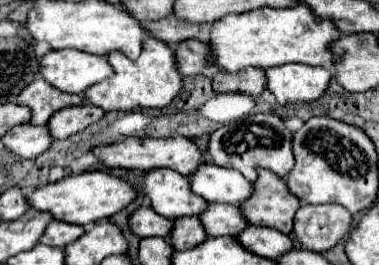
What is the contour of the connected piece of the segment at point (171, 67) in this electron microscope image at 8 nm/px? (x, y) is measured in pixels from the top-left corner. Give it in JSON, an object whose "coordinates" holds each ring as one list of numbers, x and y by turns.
{"coordinates":[[154,37,146,41,136,61,128,59,124,53,118,53,118,51,110,53,108,61,114,67,114,77,100,81,86,91,86,97,90,99,90,103,102,107,104,111,136,111,138,107,140,109,162,109,170,105,170,101,182,89,182,73,178,73,174,49,168,43,158,41]]}

